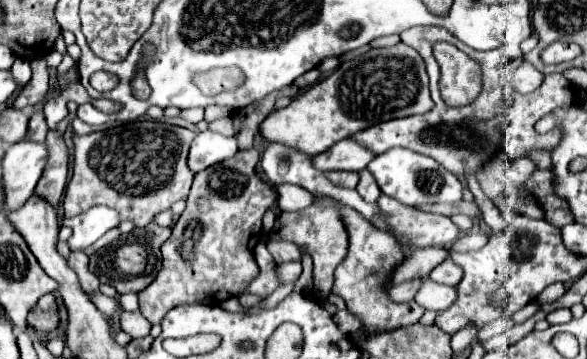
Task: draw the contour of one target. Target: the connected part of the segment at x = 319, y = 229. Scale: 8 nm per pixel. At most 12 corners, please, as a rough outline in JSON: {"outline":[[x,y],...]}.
{"outline":[[336,207],[280,213],[268,239],[306,247],[328,297],[348,253]]}

